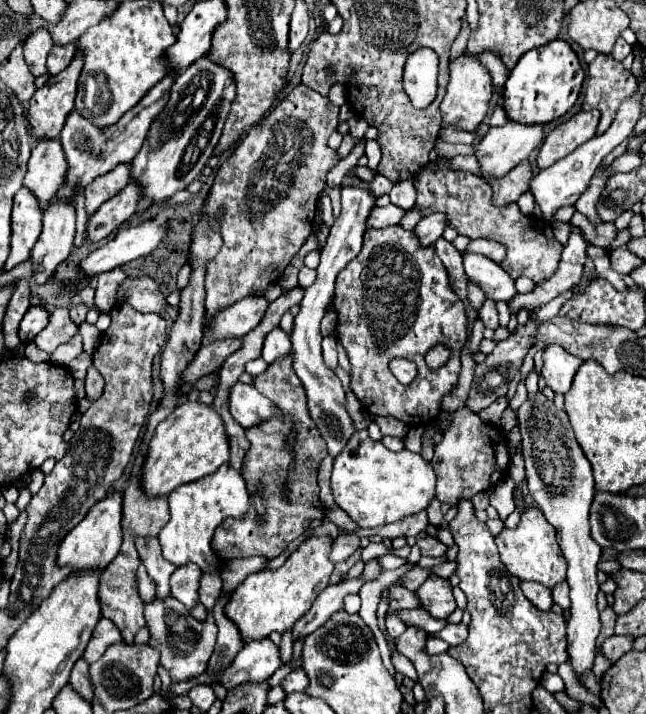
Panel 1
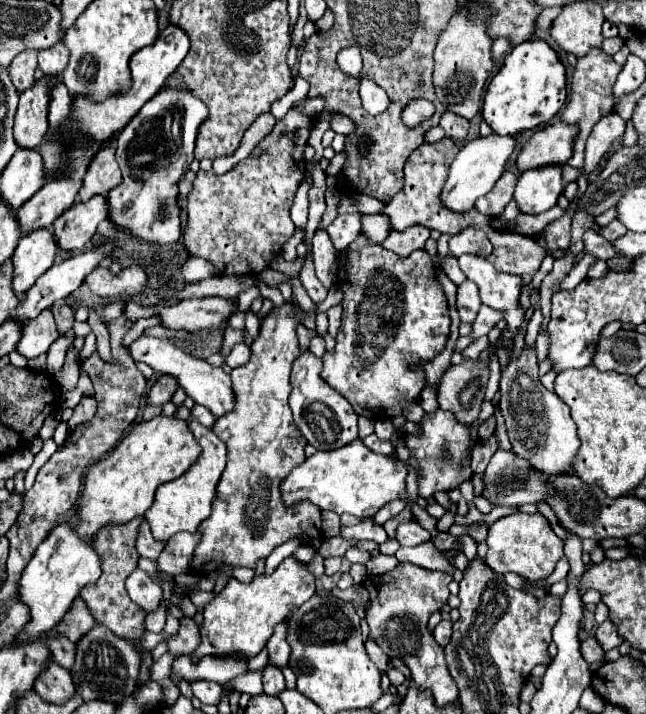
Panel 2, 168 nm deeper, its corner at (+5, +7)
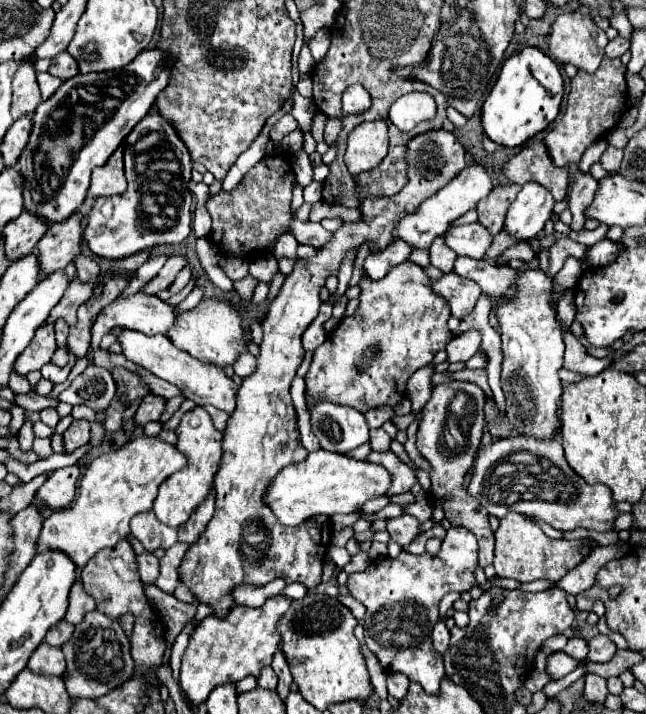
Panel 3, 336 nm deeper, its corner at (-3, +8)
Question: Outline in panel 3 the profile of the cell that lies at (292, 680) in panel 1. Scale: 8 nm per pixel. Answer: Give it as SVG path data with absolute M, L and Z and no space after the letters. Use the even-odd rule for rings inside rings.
M271 666L263 668L257 684L259 684L259 688L267 688L267 690L275 690L275 688L277 688L277 674L273 672Z

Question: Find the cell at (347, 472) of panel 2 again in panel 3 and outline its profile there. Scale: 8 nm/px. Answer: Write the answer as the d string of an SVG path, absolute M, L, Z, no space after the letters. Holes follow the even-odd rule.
M317 450L311 452L303 462L285 466L269 482L263 502L271 508L271 512L283 526L299 526L303 520L319 514L333 516L337 512L357 512L365 504L365 500L383 496L391 484L389 480L389 472L379 464L353 460L327 450Z

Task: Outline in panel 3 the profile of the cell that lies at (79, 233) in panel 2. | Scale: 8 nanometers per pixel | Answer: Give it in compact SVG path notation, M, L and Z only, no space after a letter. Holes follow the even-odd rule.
M73 214L63 224L47 226L45 236L37 244L37 260L43 276L63 270L79 254L81 232L81 214Z

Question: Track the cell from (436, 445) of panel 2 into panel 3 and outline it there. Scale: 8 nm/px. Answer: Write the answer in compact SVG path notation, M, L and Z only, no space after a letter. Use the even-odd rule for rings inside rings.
M387 450L387 452L371 452L365 460L381 464L391 474L391 488L385 492L387 496L409 492L409 488L417 482L415 472L407 464L403 464L391 450Z

